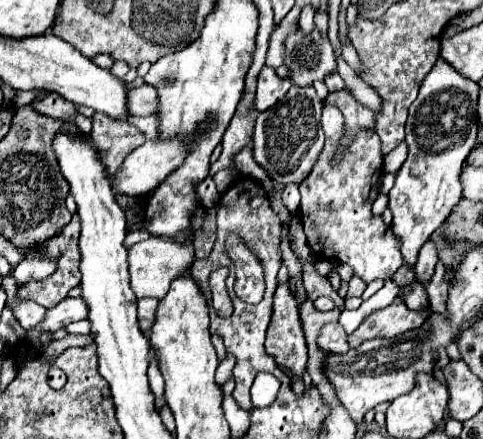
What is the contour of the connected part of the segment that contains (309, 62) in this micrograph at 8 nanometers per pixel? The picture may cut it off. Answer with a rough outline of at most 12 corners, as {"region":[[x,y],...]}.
{"region":[[317,29],[287,37],[291,81],[307,87],[337,67]]}

